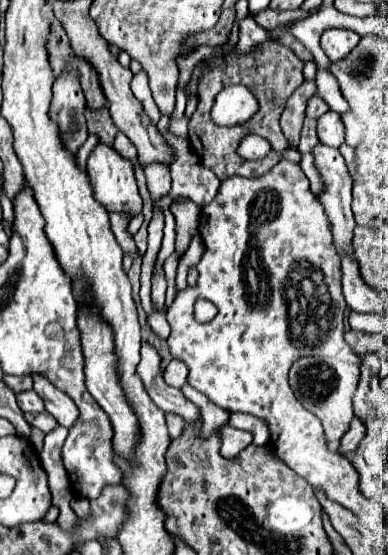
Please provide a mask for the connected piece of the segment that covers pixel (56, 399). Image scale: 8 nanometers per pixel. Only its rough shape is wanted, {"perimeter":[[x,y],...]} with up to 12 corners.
{"perimeter":[[34,377],[34,391],[58,425],[70,427],[78,407],[48,377]]}

